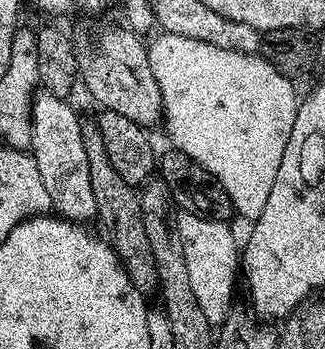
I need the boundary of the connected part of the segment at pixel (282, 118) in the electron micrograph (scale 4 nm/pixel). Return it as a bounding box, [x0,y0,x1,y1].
[147,32,299,220]

